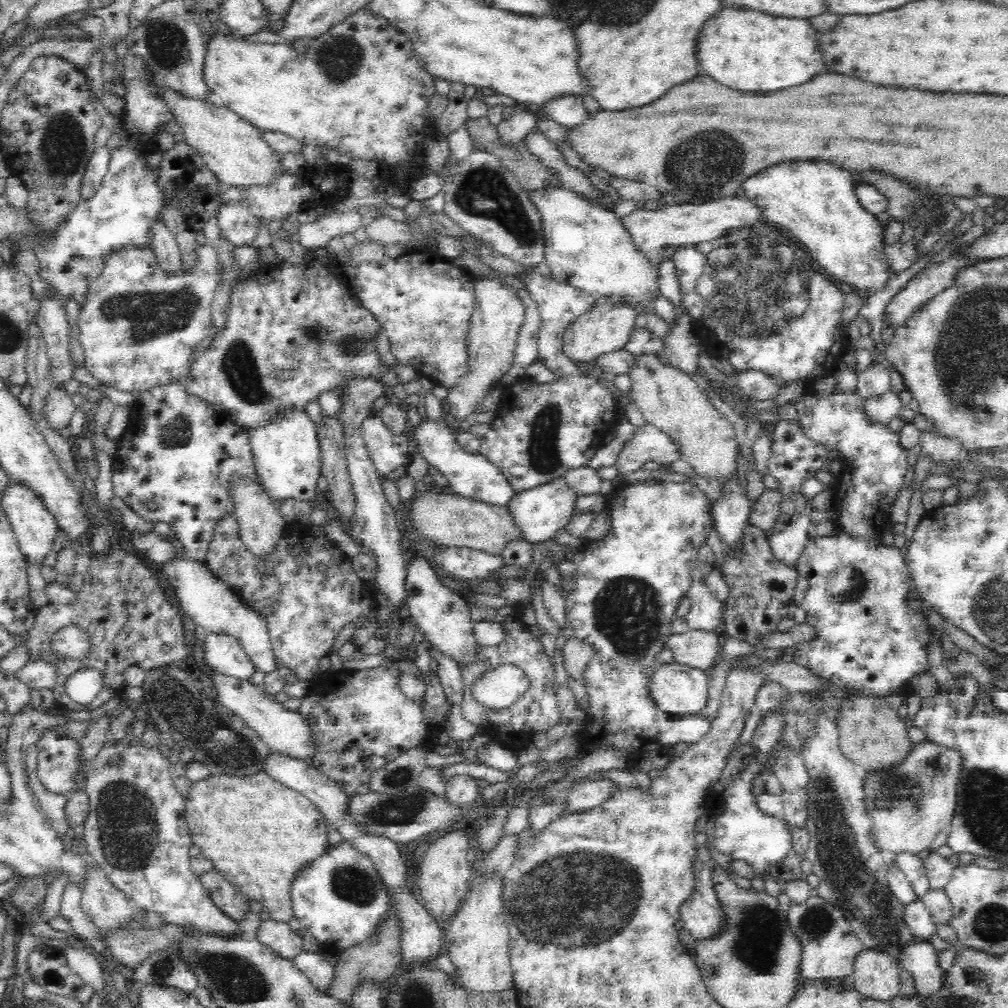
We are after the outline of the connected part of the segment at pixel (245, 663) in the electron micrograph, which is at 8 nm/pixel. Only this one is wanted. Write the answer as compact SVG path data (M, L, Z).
M200 633L200 643L204 651L204 663L226 677L234 677L246 682L255 670L252 661L239 644L239 641L226 633Z

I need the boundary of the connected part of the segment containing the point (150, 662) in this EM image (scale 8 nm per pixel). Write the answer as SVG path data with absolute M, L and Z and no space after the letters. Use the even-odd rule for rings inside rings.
M112 550L108 560L91 560L88 572L83 578L83 587L78 593L78 600L83 608L66 606L66 610L56 610L57 605L47 604L37 610L37 618L26 634L26 645L31 660L54 661L59 669L57 686L51 689L55 707L61 710L94 710L106 704L108 700L123 692L124 670L136 665L144 671L153 668L167 667L172 662L186 660L190 654L190 646L186 642L184 622L178 610L166 600L166 592L160 586L158 578L152 574L148 566L144 566L132 552ZM66 626L78 626L88 634L90 648L86 656L59 656L53 649L61 630ZM94 668L103 676L103 687L98 696L87 706L79 706L66 700L65 682L71 674Z

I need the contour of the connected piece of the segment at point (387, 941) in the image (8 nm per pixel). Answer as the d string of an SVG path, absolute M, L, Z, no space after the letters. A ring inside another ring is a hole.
M390 902L387 920L383 922L383 926L379 928L379 931L376 931L372 938L366 939L363 943L340 952L339 962L333 967L333 982L323 993L344 1003L344 1000L350 998L356 988L364 982L372 982L376 986L383 983L387 984L400 963L400 941L398 941L398 938L400 938L400 923L396 920L394 907Z

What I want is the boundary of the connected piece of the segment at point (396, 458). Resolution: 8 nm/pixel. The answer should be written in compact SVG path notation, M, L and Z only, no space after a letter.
M377 414L364 419L360 426L360 438L364 439L368 458L379 477L395 476L410 463L412 451L408 449L408 435L397 435L386 428Z

